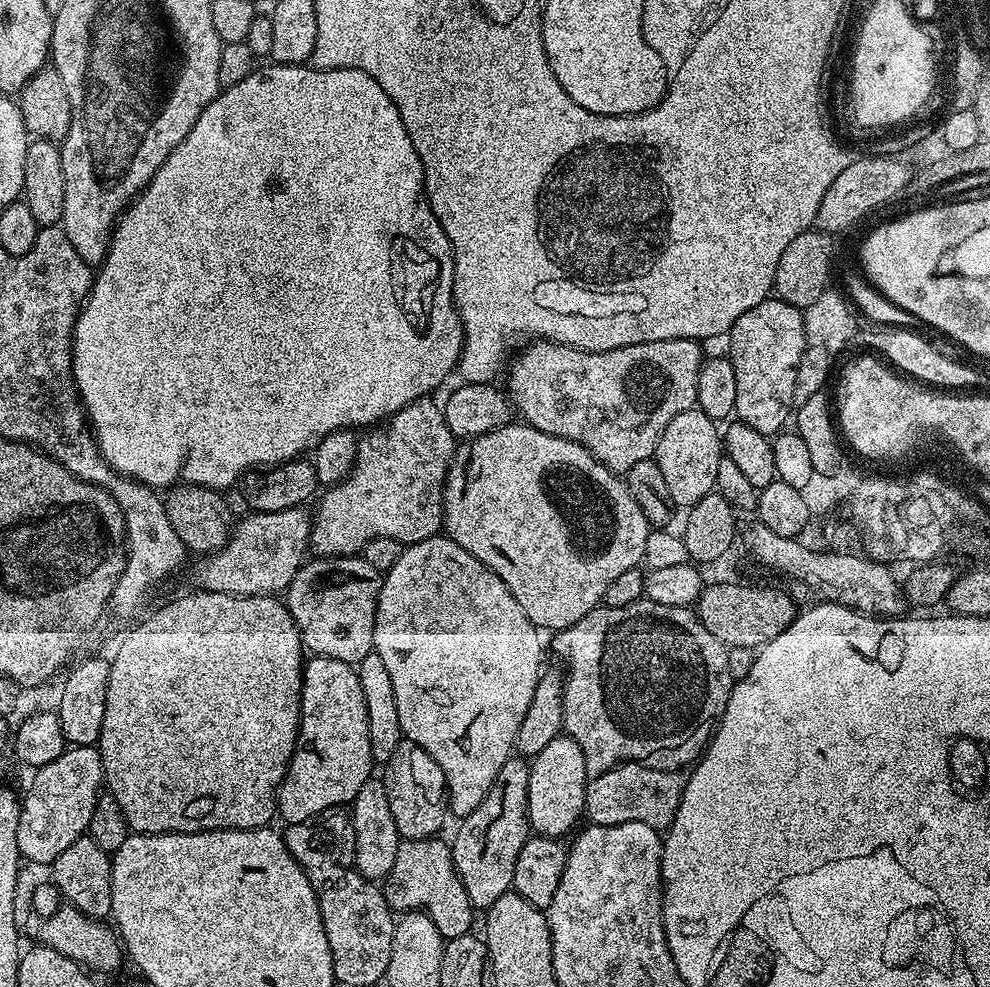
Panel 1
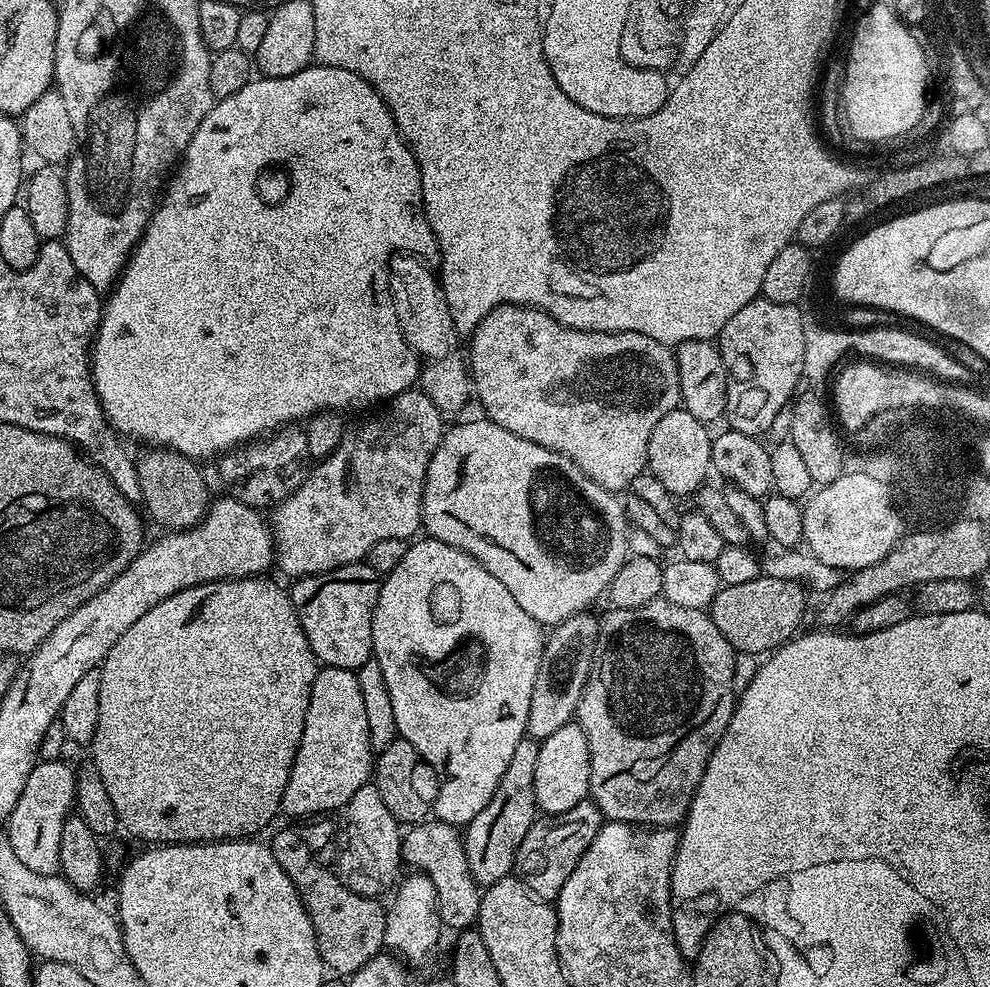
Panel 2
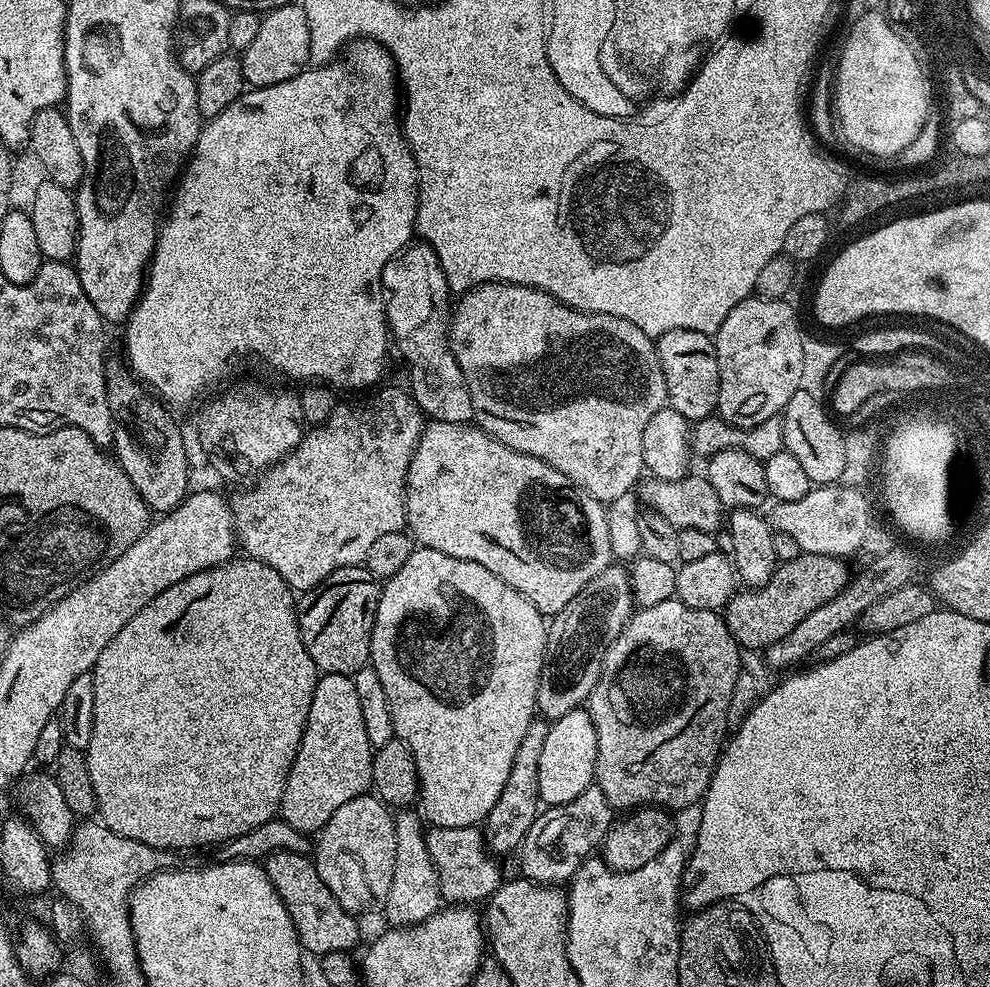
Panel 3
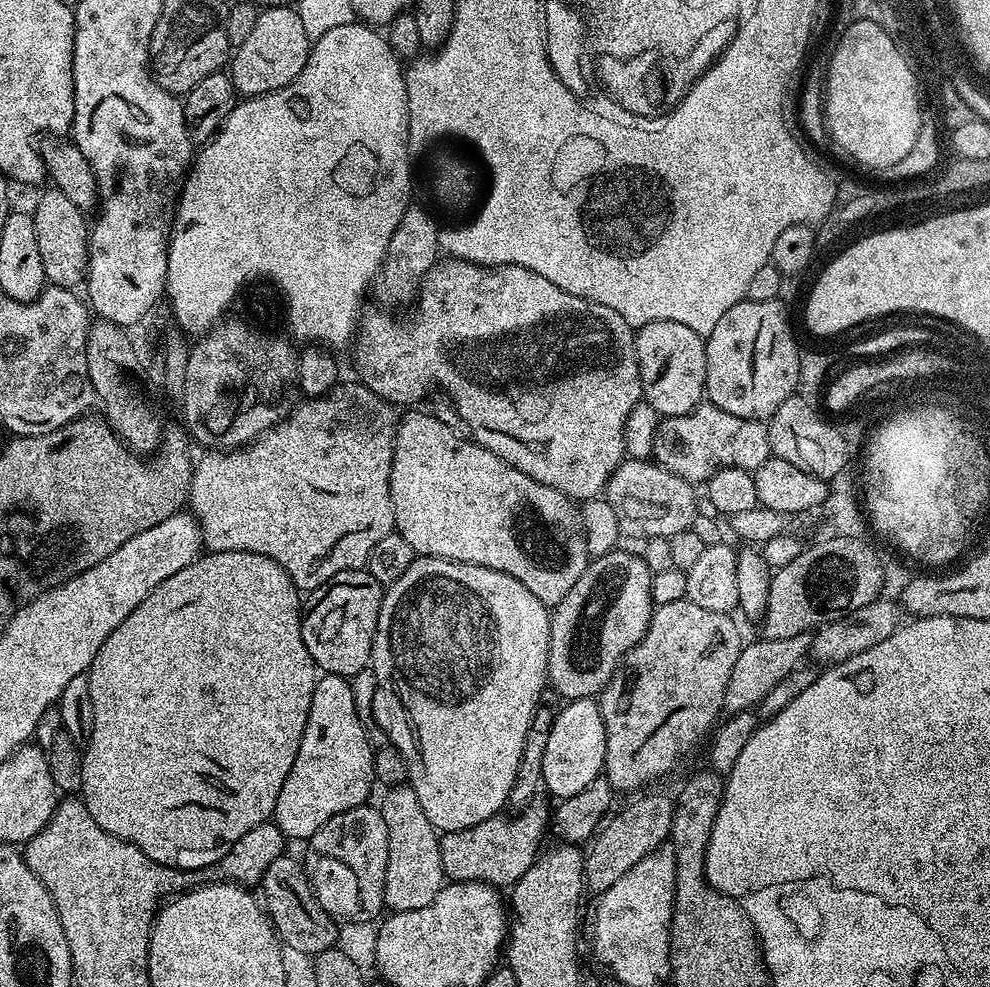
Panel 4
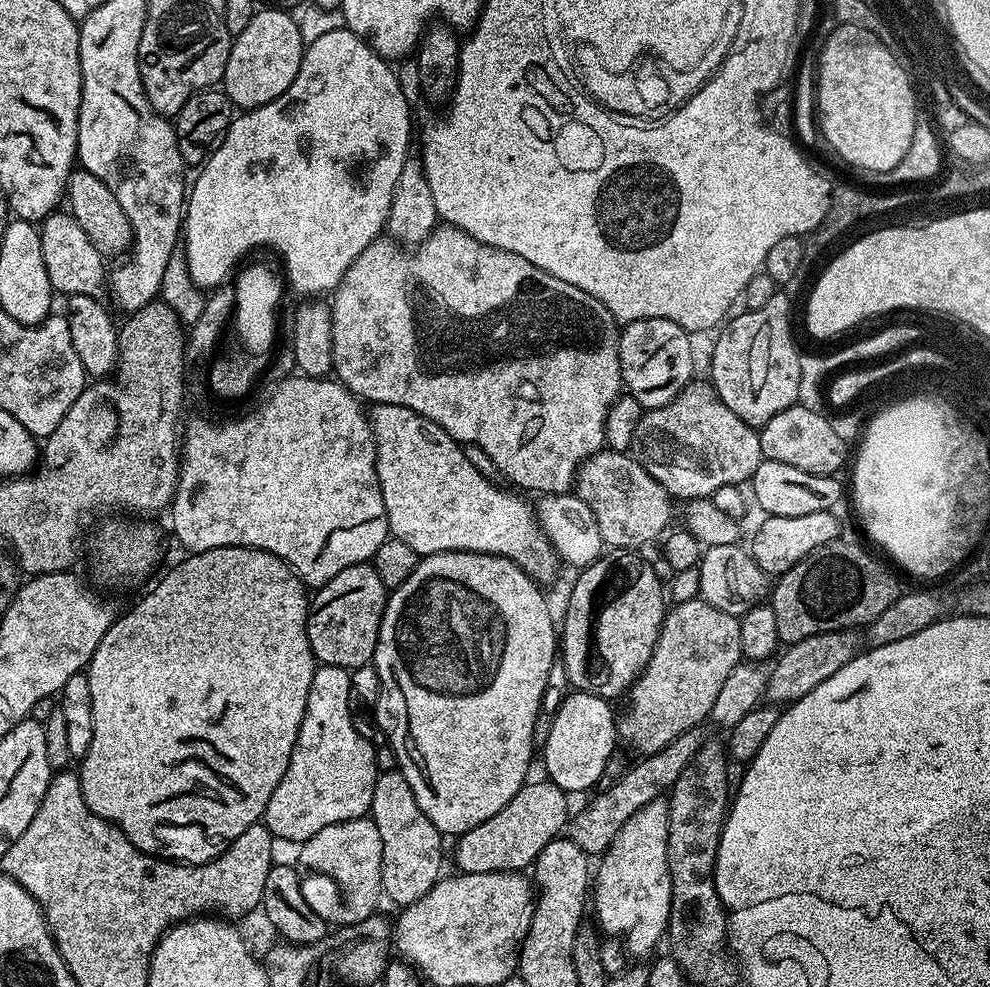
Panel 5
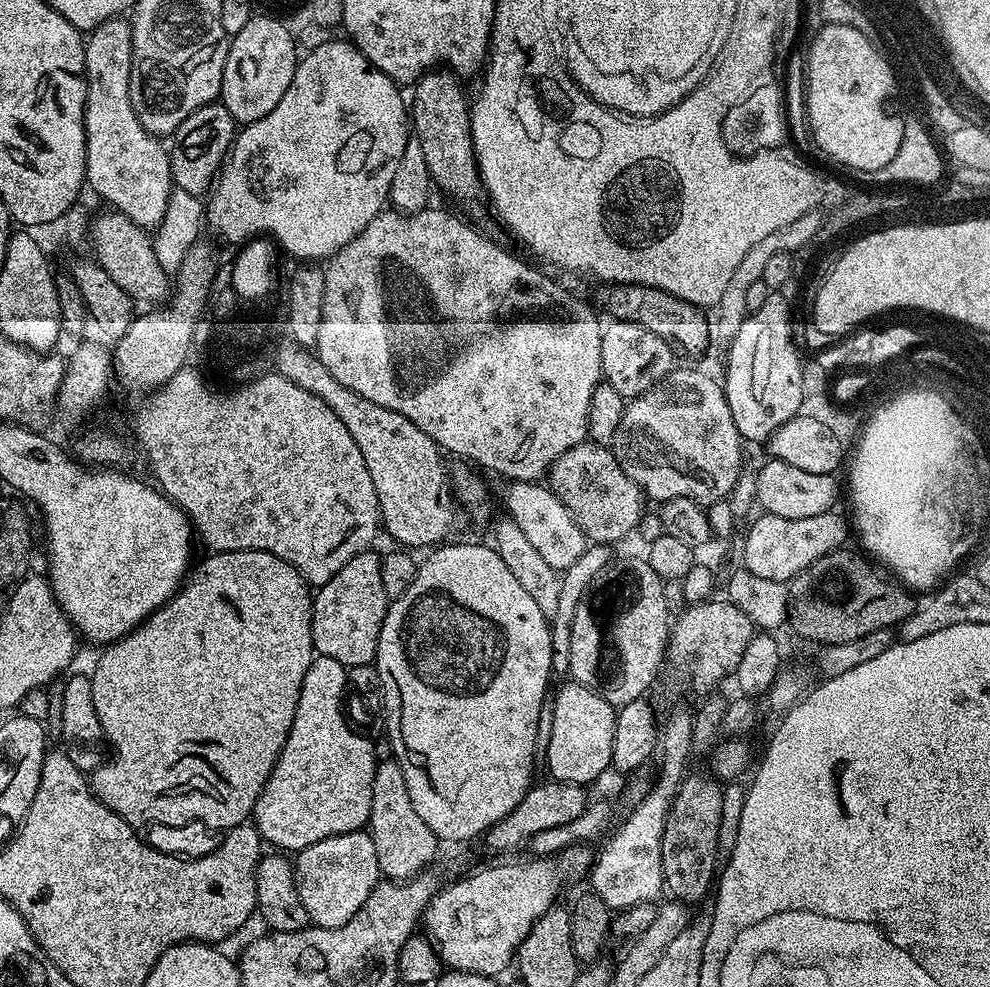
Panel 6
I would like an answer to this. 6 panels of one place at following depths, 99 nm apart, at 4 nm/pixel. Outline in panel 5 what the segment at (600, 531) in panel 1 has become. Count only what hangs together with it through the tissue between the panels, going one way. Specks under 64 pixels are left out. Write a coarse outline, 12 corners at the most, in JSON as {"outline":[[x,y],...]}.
{"outline":[[372,404],[388,531],[417,557],[562,569],[535,507],[442,426]]}

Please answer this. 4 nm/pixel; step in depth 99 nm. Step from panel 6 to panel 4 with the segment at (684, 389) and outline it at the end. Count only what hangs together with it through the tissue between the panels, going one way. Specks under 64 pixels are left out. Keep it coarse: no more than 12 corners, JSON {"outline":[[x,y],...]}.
{"outline":[[702,402],[661,419],[655,463],[693,482],[753,473],[765,421]]}

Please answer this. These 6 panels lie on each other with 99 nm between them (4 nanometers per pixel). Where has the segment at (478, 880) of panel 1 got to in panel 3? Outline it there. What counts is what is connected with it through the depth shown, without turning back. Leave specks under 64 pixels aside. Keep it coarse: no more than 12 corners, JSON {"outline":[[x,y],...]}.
{"outline":[[533,718],[482,825],[489,853],[515,853],[542,811]]}

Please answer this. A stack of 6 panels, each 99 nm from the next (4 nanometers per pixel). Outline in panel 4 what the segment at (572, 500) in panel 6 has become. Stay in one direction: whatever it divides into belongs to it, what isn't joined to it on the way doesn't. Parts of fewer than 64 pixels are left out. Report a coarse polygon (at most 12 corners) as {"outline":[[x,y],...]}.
{"outline":[[626,458],[606,499],[625,537],[687,532],[693,481]]}

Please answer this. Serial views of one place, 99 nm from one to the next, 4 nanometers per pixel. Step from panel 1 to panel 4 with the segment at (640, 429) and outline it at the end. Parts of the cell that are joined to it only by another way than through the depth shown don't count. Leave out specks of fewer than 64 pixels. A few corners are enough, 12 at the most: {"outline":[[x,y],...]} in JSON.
{"outline":[[444,258],[365,311],[359,383],[441,388],[471,439],[573,502],[644,387],[610,306]]}

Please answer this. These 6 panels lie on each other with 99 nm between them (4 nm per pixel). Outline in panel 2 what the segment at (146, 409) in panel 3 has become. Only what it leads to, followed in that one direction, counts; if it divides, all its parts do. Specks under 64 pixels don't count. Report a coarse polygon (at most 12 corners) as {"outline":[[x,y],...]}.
{"outline":[[159,446],[136,460],[142,508],[161,529],[208,512],[199,463]]}

